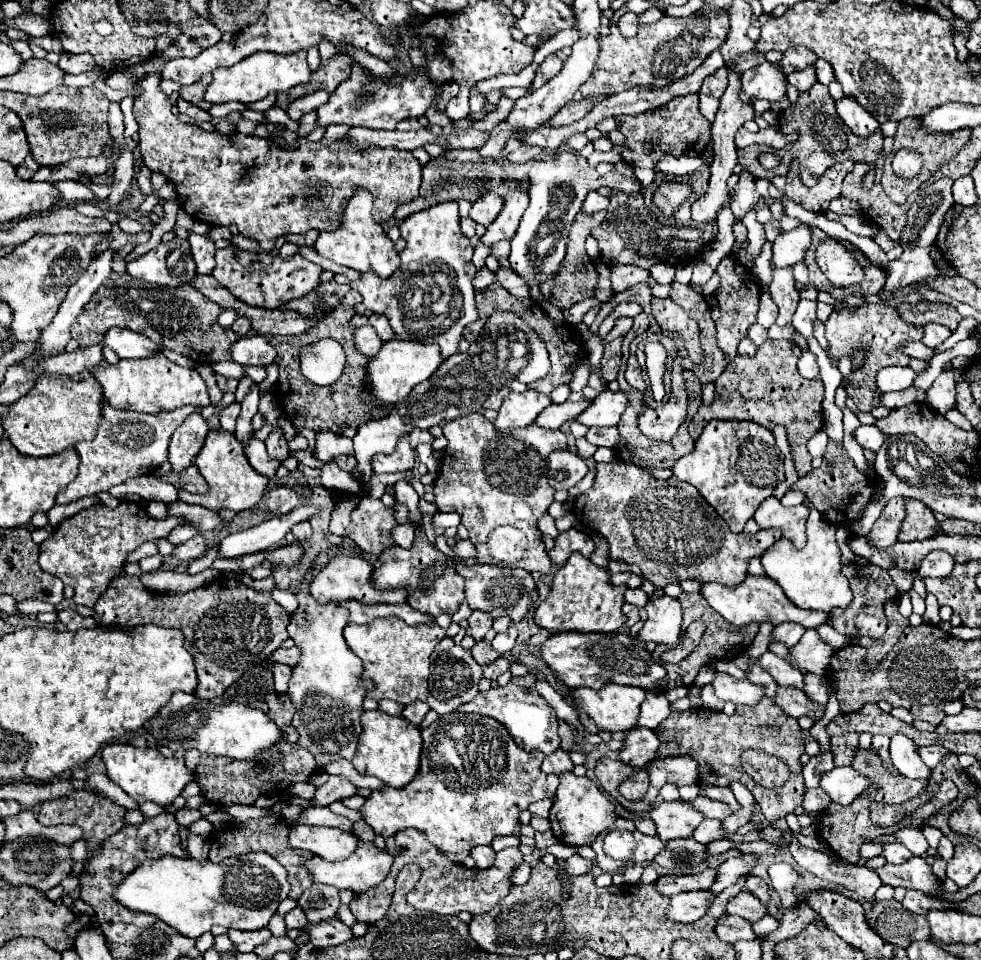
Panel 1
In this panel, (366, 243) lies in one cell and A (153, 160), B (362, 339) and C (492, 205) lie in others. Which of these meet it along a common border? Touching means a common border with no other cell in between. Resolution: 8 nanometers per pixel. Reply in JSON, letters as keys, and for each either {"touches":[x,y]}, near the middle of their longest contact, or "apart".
{"A":{"touches":[344,206]},"B":"apart","C":"apart"}

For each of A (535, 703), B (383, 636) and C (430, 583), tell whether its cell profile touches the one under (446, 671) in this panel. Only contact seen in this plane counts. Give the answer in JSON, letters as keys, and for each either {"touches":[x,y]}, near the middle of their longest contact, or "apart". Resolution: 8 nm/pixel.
{"A":{"touches":[466,702]},"B":{"touches":[429,666]},"C":"apart"}

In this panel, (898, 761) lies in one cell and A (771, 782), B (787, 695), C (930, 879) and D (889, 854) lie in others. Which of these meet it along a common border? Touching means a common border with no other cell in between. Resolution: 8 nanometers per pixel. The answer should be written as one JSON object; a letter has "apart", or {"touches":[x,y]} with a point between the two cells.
{"A":"apart","B":"apart","C":"apart","D":"apart"}

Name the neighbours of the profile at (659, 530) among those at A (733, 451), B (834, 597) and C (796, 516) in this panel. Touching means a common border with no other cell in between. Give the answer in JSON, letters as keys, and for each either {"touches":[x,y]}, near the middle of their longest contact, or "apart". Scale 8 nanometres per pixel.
{"A":{"touches":[708,503]},"B":{"touches":[770,546]},"C":{"touches":[774,527]}}

